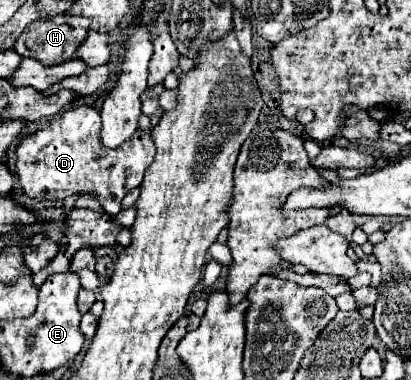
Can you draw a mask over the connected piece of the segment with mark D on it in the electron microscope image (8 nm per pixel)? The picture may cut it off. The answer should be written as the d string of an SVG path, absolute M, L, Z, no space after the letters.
M74 107L44 125L44 129L18 143L16 173L26 195L36 199L62 201L74 193L94 193L100 197L108 215L120 211L122 197L142 183L144 171L154 161L154 141L148 133L138 131L118 149L108 149L100 141L100 119L94 107Z

